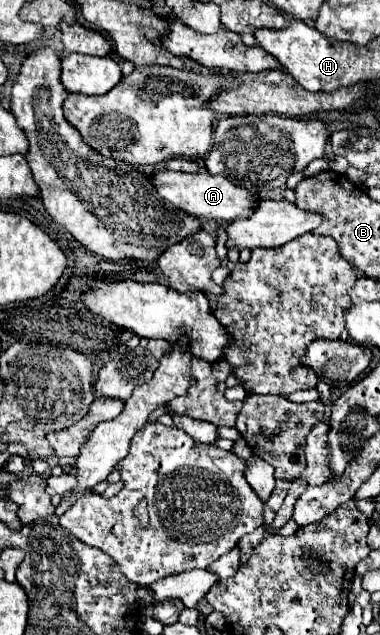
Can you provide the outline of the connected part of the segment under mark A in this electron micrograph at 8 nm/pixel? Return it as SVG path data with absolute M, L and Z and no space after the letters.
M160 170L156 178L152 178L152 184L156 186L158 194L176 204L178 208L184 208L184 212L198 216L200 220L216 220L216 222L232 222L240 218L252 216L252 212L258 206L258 196L254 196L250 190L240 188L232 184L222 174L210 174L210 172L198 172L198 174L182 174L182 172L168 172Z

